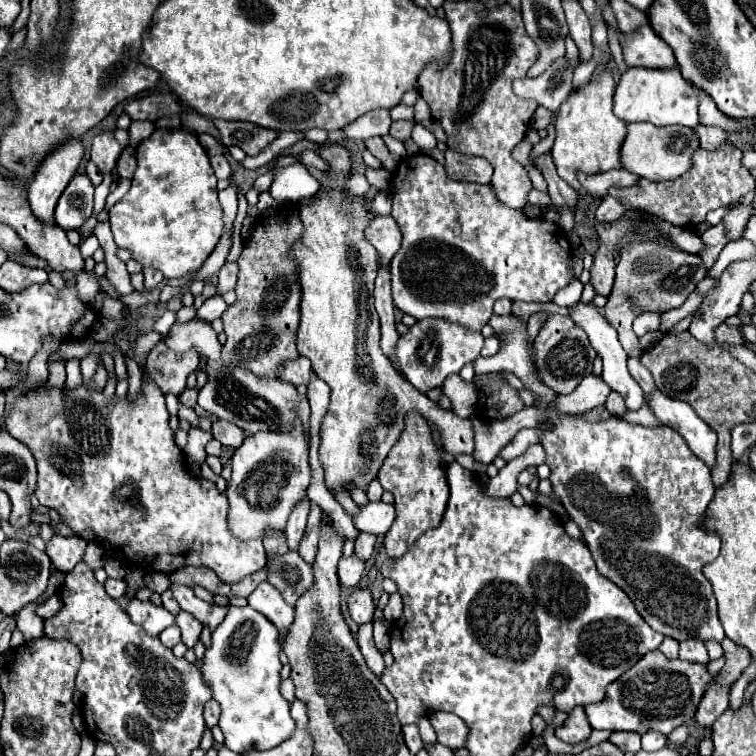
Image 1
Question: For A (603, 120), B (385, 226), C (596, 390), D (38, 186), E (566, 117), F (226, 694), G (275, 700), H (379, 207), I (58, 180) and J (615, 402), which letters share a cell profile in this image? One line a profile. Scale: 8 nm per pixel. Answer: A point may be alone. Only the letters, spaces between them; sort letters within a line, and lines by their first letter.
A E
B
C
D I
F G
H
J

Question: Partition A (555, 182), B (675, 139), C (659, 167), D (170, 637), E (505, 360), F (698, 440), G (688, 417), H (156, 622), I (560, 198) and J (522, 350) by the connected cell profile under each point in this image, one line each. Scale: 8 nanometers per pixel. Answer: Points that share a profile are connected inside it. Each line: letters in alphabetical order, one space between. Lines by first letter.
A I
B C
D
E J
F G
H

